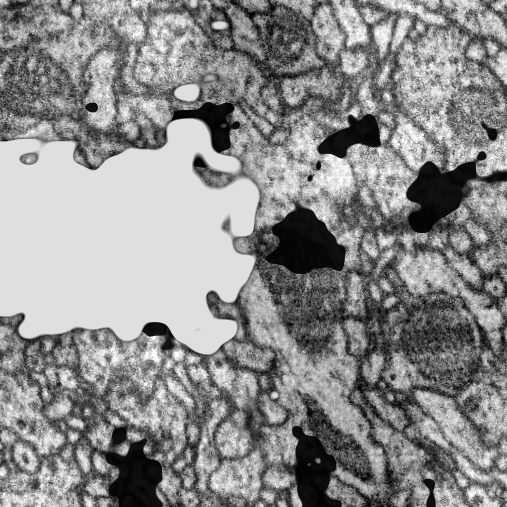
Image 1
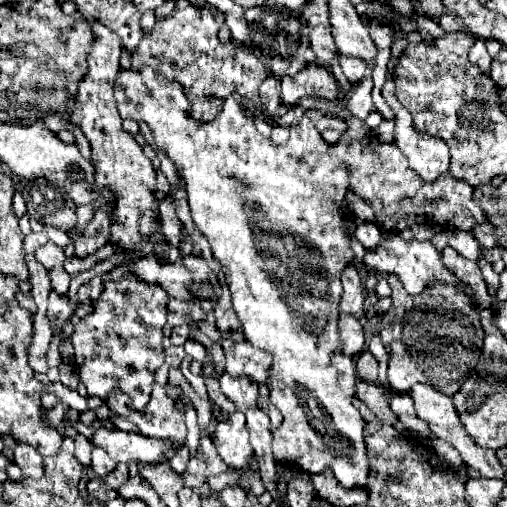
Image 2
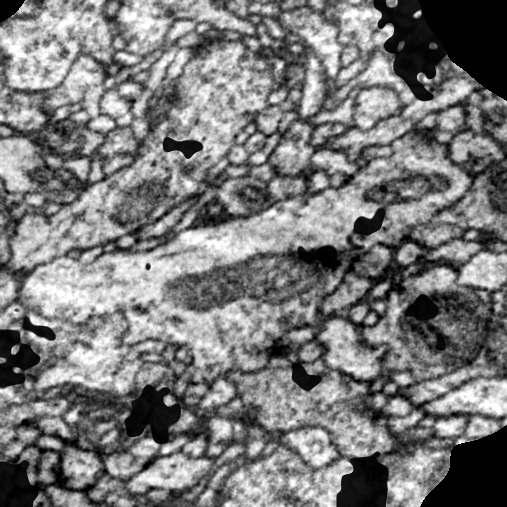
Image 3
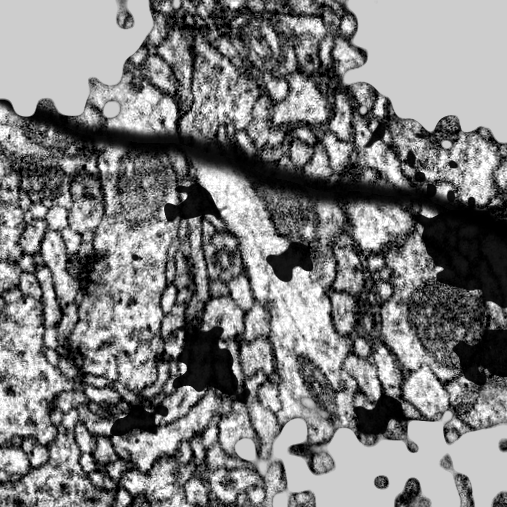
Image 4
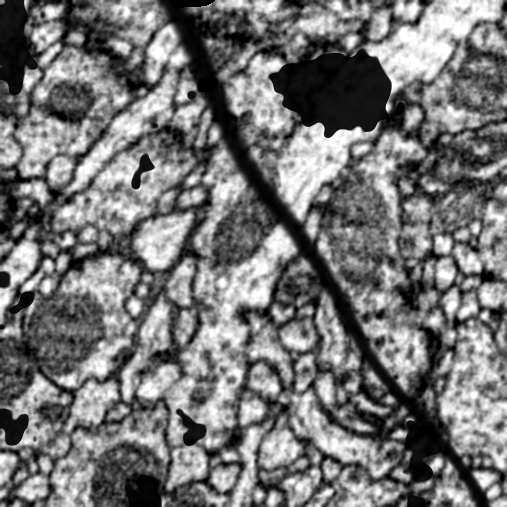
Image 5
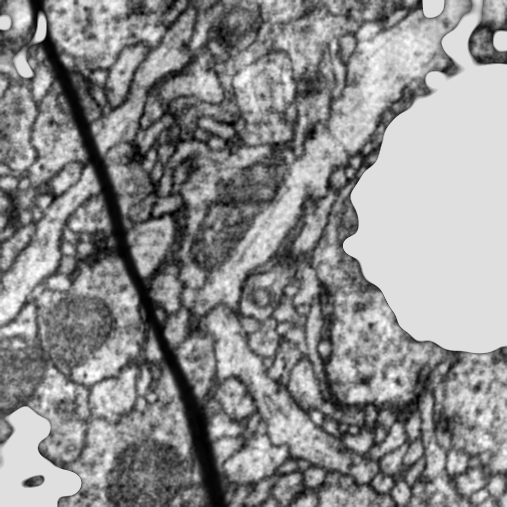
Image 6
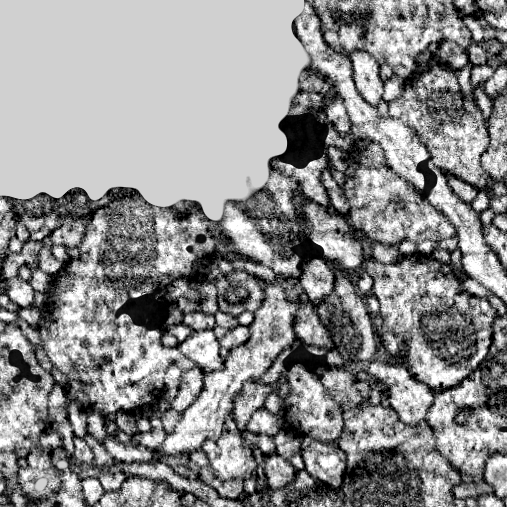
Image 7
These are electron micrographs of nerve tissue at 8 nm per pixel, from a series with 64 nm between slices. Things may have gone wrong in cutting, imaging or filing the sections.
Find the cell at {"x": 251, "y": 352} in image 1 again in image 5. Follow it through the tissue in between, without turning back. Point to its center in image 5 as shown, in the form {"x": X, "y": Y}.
{"x": 263, "y": 379}

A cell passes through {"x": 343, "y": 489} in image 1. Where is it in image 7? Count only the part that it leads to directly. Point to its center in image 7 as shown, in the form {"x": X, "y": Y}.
{"x": 326, "y": 463}

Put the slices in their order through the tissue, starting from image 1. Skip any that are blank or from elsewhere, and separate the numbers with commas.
1, 2, 3, 4, 5, 6, 7

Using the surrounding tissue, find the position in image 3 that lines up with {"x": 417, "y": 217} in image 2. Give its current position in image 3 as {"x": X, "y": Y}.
{"x": 341, "y": 396}

